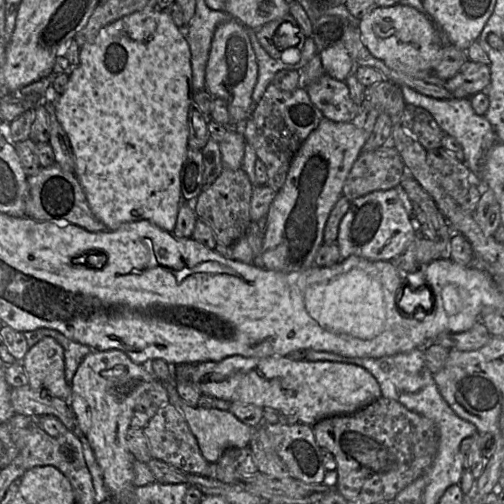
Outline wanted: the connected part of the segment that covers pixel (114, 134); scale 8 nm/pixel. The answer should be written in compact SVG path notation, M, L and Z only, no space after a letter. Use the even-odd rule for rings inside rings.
M155 8L135 12L102 28L98 34L85 43L80 50L80 64L69 76L65 91L56 101L56 116L66 132L75 156L74 173L86 195L89 207L94 216L102 222L107 230L116 230L121 224L148 220L161 229L174 230L178 211L183 203L180 174L188 151L188 115L193 103L193 75L191 52L187 39L180 33L172 17L165 11Z

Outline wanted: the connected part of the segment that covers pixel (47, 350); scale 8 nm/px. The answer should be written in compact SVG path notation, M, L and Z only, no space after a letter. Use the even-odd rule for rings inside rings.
M43 337L29 348L22 360L28 386L35 392L70 398L71 385L65 380L63 347L52 337Z

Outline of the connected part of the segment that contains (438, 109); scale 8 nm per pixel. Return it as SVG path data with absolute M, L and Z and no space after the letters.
M402 85L401 89L406 104L421 107L429 111L441 130L445 134L453 136L460 143L465 154L464 163L471 171L473 180L483 184L480 175L482 162L486 153L498 142L498 136L485 116L480 116L473 110L470 98L444 100L423 95L406 85Z

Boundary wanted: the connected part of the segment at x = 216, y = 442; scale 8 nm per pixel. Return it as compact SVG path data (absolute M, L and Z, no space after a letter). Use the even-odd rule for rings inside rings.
M153 359L150 362L151 372L167 389L169 403L176 407L184 416L192 434L197 439L200 451L205 460L209 463L216 463L226 449L247 447L250 442L252 427L249 427L240 421L228 410L220 410L217 408L199 408L197 406L191 407L186 404L177 392L172 366L176 365L170 365L162 359Z

